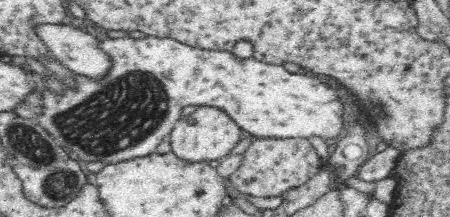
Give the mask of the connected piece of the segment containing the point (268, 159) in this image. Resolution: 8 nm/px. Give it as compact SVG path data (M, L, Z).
M254 136L250 146L241 153L242 163L227 179L240 194L254 197L280 197L286 191L300 187L323 169L316 149L306 139L280 139Z

